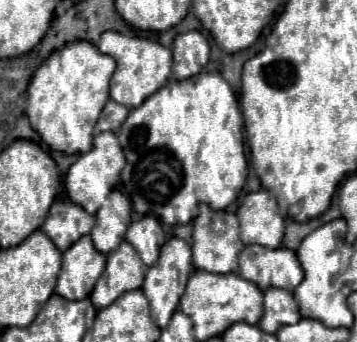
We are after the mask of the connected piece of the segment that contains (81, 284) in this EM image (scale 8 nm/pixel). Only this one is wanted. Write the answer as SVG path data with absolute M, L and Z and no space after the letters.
M84 235L62 257L56 293L64 299L86 299L104 271L106 255L94 249L90 235Z

